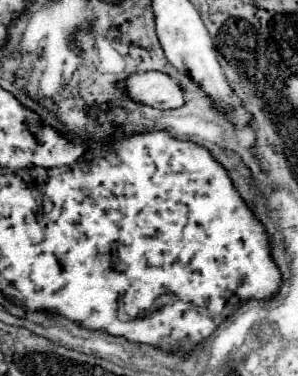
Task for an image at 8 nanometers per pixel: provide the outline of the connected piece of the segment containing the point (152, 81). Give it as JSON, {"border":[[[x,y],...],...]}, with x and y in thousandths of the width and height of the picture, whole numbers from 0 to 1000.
{"border":[[[527,189],[446,194],[399,215],[393,231],[419,237],[453,274],[487,274],[520,290],[587,290],[621,274],[601,226],[574,205],[554,205],[554,194]]]}

